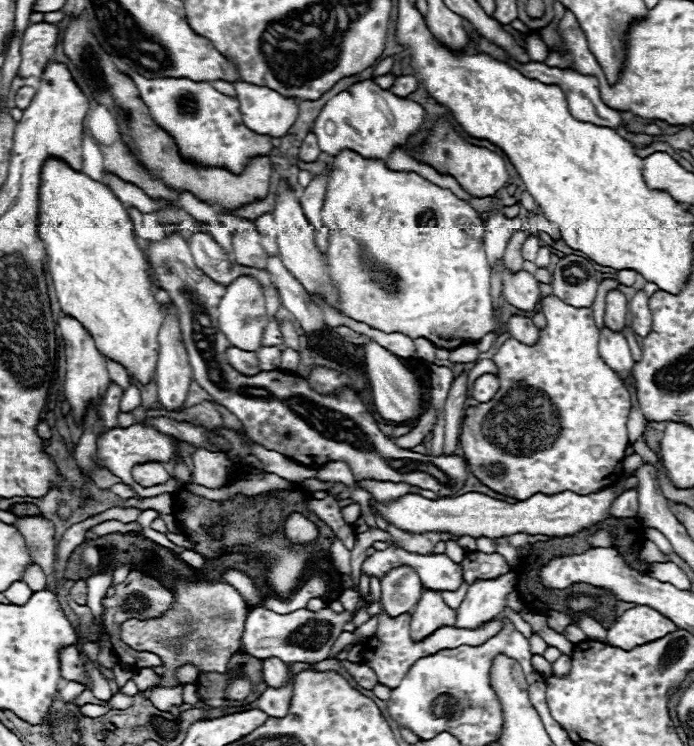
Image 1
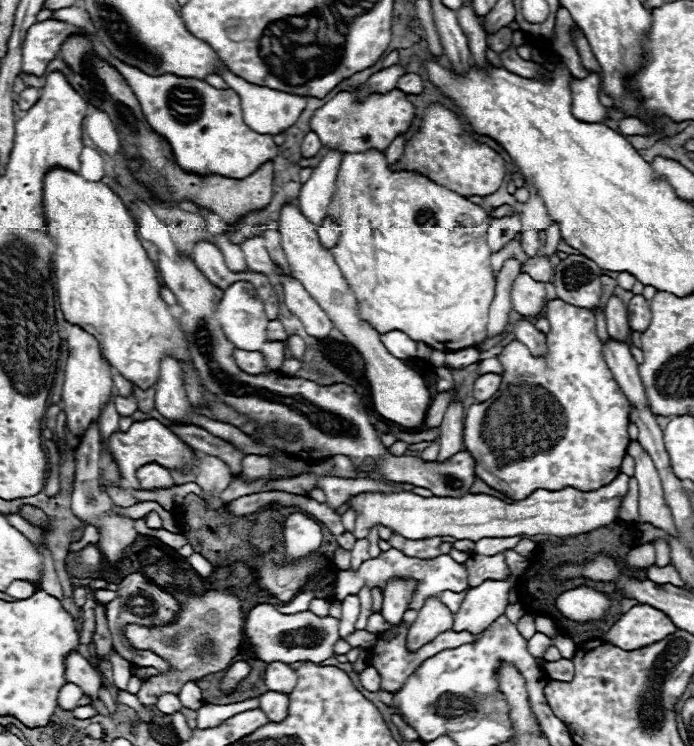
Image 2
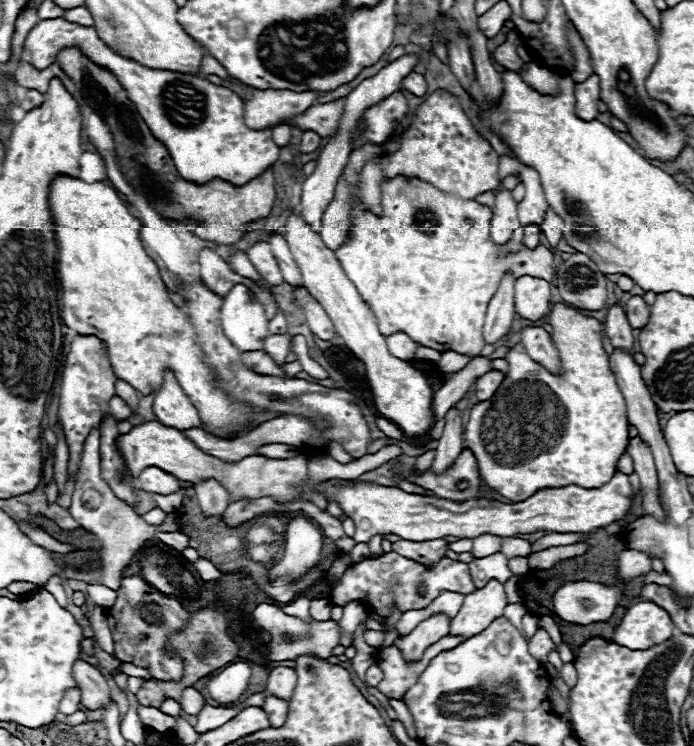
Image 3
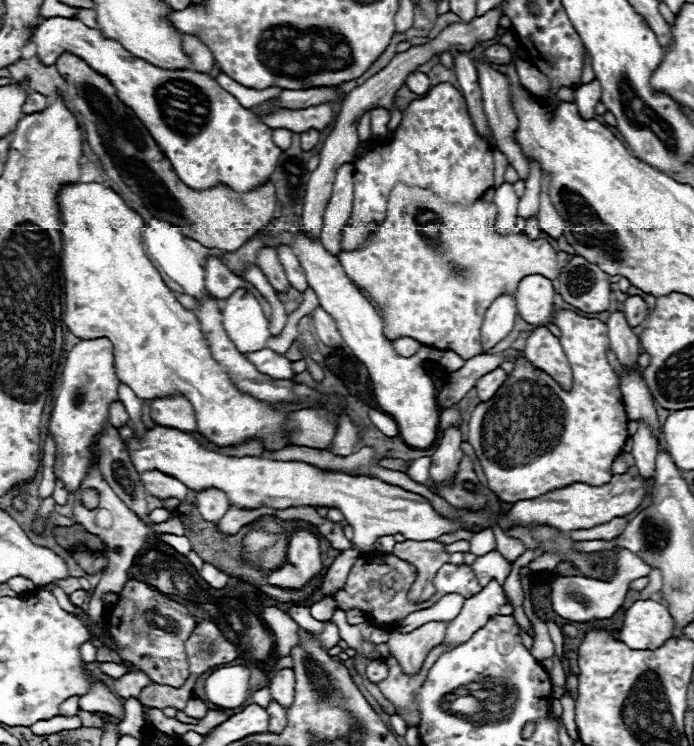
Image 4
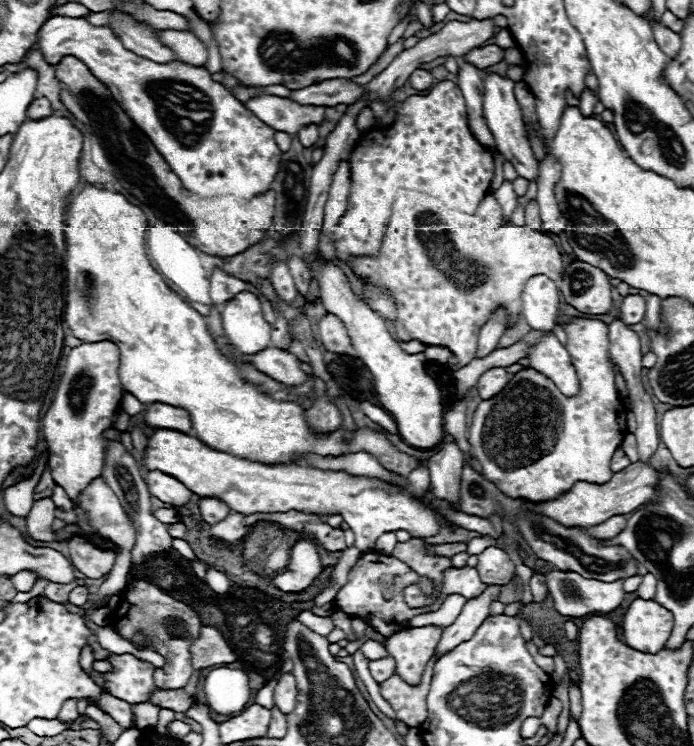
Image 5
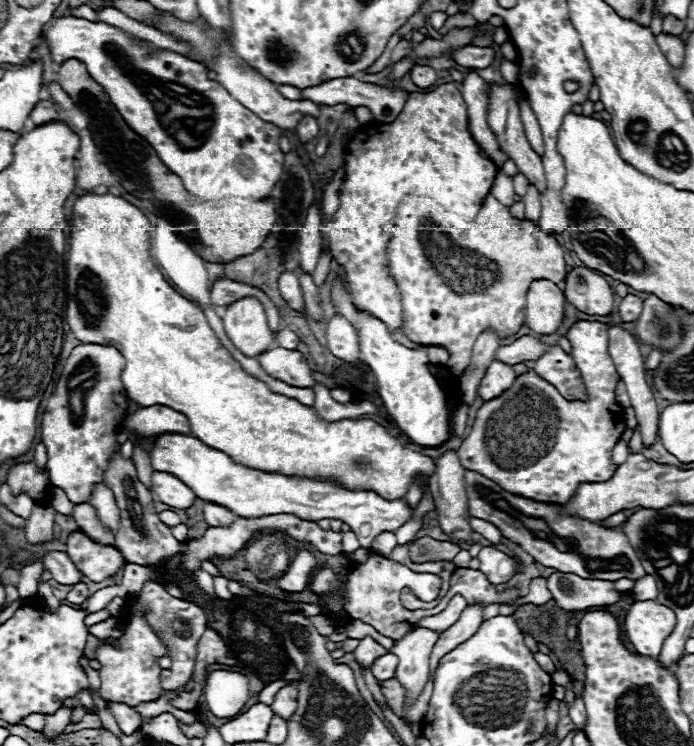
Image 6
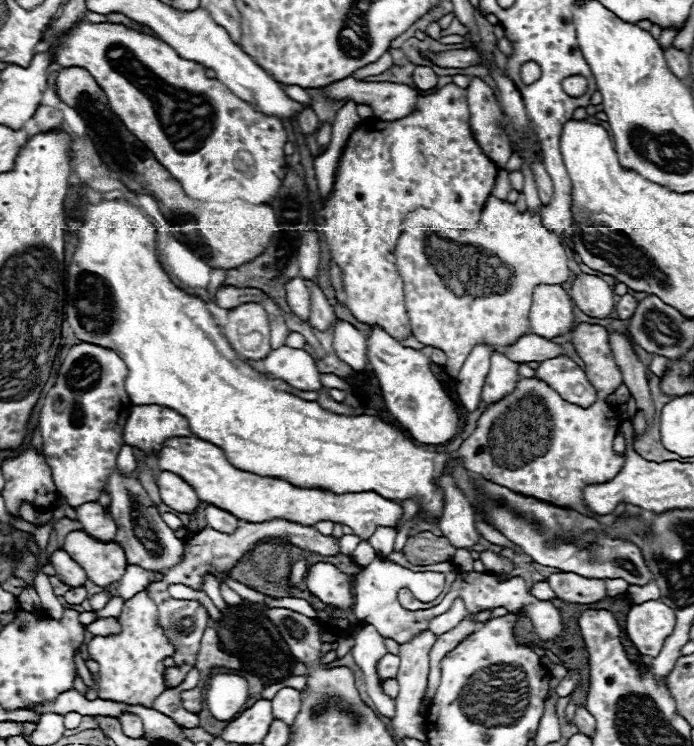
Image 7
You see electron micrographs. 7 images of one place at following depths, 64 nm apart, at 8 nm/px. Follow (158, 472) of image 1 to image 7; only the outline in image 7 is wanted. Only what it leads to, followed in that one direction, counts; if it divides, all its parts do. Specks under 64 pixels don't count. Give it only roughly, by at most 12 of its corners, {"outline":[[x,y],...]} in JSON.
{"outline":[[160,472],[156,484],[166,506],[186,514],[200,498],[172,472]]}

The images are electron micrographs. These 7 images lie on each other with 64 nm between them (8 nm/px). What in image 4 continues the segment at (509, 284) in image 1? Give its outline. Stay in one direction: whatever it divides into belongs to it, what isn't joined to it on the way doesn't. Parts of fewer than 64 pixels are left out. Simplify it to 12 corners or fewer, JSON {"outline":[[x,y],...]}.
{"outline":[[540,274],[520,280],[516,308],[526,322],[548,326],[552,282]]}

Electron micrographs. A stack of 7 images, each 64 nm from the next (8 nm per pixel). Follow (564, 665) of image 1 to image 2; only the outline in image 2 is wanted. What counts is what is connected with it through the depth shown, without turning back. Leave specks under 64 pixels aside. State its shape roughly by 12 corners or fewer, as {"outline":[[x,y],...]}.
{"outline":[[572,660],[546,662],[552,680],[570,682],[574,678]]}

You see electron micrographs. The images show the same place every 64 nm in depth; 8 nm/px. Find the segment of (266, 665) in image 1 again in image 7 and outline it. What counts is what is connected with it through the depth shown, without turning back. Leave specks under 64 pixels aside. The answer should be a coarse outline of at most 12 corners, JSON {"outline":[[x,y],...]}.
{"outline":[[282,688],[272,714],[288,726],[300,712],[300,692]]}

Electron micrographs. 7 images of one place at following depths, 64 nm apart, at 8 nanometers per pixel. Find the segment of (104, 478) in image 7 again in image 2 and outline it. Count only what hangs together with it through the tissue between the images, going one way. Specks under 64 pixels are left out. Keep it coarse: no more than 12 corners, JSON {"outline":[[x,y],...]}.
{"outline":[[64,322],[66,426],[82,436],[112,394],[92,334]]}

